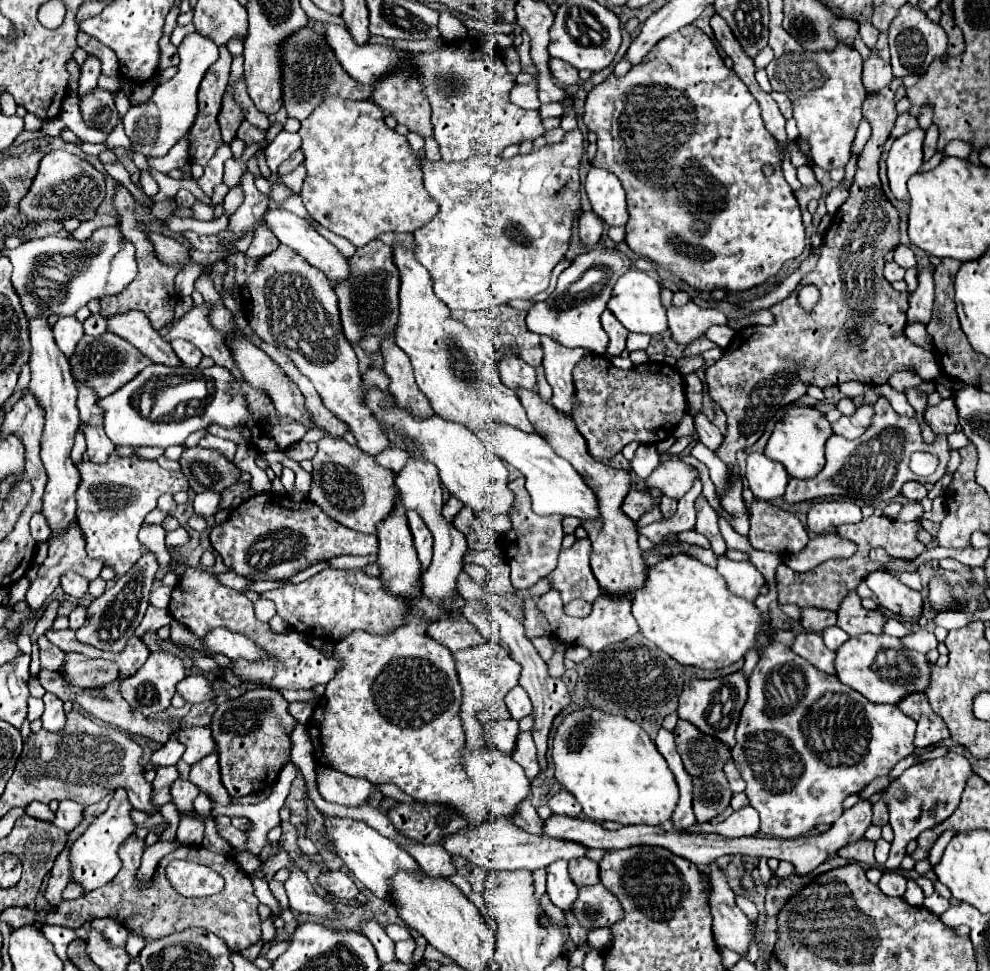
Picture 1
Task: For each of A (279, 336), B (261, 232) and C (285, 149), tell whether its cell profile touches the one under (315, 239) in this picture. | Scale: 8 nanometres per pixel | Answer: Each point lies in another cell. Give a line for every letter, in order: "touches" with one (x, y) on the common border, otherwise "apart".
A: touches (306, 262)
B: touches (272, 231)
C: apart

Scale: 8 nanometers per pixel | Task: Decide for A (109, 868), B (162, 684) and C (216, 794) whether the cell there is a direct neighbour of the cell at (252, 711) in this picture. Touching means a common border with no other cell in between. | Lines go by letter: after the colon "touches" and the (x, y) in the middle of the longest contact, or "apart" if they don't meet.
A: apart
B: apart
C: touches (220, 774)

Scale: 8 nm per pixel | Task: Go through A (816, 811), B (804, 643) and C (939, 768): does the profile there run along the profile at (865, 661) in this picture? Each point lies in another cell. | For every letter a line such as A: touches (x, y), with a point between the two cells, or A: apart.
A: touches (861, 693)
B: touches (834, 663)
C: apart

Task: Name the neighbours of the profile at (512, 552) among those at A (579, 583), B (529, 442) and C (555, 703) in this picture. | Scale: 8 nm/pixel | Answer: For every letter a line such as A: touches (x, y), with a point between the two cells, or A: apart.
A: touches (556, 563)
B: touches (531, 502)
C: apart

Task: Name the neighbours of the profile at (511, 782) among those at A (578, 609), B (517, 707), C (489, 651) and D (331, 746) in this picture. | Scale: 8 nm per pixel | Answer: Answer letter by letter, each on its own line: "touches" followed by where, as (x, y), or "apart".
A: apart
B: apart
C: touches (475, 751)
D: touches (473, 784)

